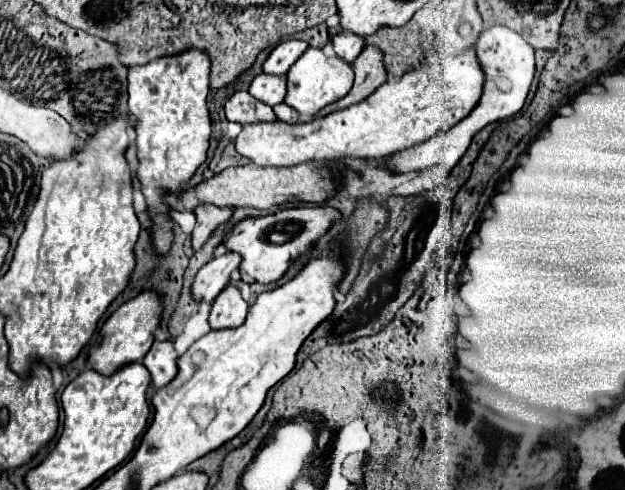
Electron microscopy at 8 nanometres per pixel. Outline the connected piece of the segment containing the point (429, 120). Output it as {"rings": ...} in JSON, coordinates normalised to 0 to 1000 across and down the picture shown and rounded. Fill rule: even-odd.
{"rings":[[[749,96],[739,108],[710,116],[701,104],[691,104],[672,133],[659,137],[637,165],[618,165],[605,178],[592,198],[579,210],[570,210],[557,222],[538,227],[518,243],[506,243],[496,251],[461,255],[451,247],[442,251],[410,251],[390,255],[387,271],[378,280],[378,304],[384,316],[403,324],[410,337],[474,337],[486,329],[515,329],[515,324],[541,324],[541,320],[608,320],[624,316],[653,300],[662,300],[707,263],[726,259],[739,247],[768,206],[774,178],[774,145],[762,116],[762,96]]]}

